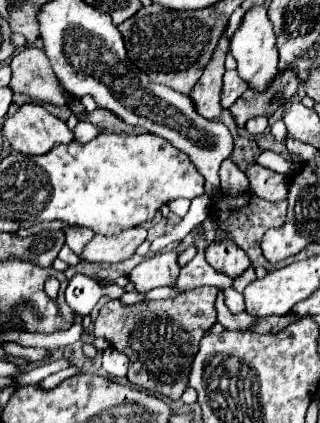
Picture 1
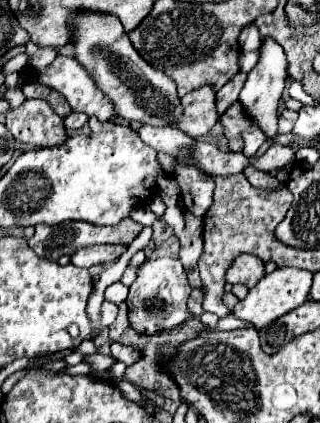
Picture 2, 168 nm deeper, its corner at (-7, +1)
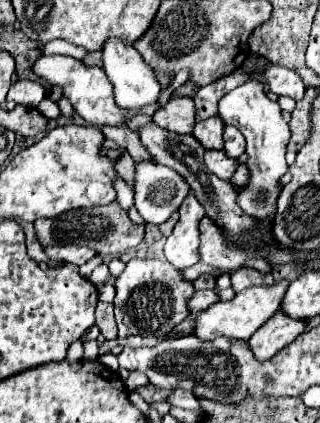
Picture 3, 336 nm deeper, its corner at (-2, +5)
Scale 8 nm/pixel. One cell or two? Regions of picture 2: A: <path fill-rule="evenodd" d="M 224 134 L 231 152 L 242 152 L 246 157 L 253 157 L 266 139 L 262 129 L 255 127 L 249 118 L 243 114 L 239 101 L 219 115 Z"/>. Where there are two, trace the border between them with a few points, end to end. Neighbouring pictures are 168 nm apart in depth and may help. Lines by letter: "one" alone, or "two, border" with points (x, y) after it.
A: two, border (252, 125), (241, 133), (242, 151)

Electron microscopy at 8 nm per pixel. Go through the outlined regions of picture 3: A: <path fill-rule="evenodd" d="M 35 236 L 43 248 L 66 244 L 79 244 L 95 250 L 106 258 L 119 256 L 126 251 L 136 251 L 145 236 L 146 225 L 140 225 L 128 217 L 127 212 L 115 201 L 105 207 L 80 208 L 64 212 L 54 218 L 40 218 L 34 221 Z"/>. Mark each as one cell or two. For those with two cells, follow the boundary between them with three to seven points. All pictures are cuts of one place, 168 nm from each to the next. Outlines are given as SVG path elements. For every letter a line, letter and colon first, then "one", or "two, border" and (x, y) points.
A: one

